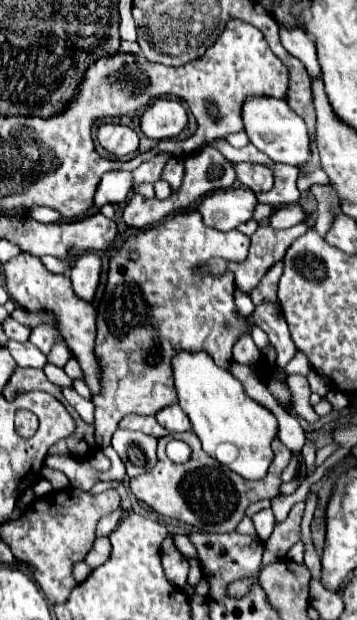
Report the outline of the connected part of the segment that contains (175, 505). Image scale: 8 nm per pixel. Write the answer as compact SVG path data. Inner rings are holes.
M192 430L168 434L168 436L158 440L158 464L156 464L156 468L152 472L148 472L148 476L132 478L130 490L138 492L138 500L162 516L192 524L194 528L200 528L202 532L218 532L218 534L220 532L234 532L236 526L240 524L240 520L244 518L244 512L250 504L258 502L258 500L272 498L280 490L280 484L282 484L280 474L288 466L292 454L278 438L274 438L274 442L272 442L272 450L274 450L274 460L268 468L268 474L262 480L246 480L246 478L238 476L236 472L232 472L228 466L220 464L216 458L202 452L200 440L194 436ZM172 438L184 440L186 444L192 446L194 452L192 452L192 460L188 464L178 466L166 456L166 444Z

